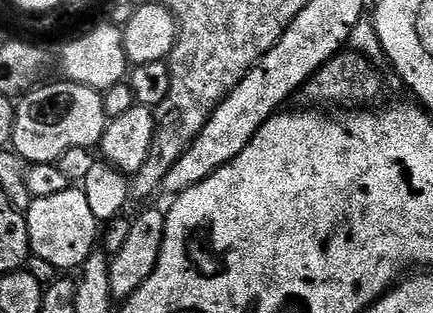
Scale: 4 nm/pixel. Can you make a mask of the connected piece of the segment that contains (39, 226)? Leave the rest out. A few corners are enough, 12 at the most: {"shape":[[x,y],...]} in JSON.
{"shape":[[83,189],[33,198],[31,253],[75,271],[97,249]]}

